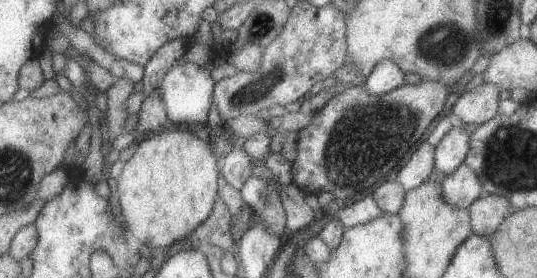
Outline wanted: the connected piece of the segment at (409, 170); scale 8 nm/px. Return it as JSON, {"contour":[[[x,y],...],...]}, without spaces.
{"contour":[[[422,141],[411,155],[410,161],[400,169],[396,180],[408,191],[429,181],[429,176],[435,172],[435,147],[427,141]]]}

